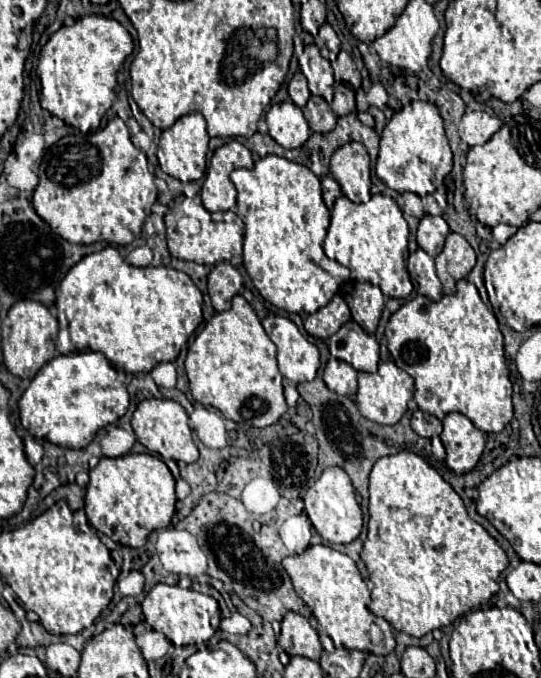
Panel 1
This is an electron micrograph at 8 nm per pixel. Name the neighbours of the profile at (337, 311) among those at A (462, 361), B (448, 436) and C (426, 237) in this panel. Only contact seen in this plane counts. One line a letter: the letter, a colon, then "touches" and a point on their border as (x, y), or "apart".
A: apart
B: apart
C: apart

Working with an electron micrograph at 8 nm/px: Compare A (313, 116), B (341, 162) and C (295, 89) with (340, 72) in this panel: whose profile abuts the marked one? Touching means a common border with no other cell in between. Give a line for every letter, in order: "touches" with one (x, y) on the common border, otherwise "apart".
A: apart
B: apart
C: apart

